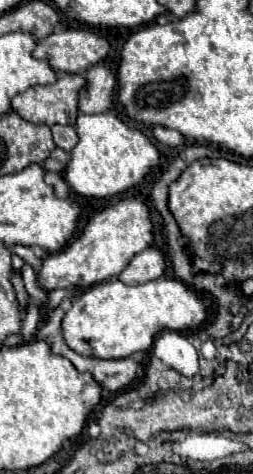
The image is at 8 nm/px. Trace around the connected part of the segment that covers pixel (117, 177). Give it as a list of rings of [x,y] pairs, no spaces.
[[[103,112],[103,114],[79,114],[75,130],[79,134],[79,142],[77,146],[71,150],[71,160],[67,164],[65,170],[65,180],[67,184],[81,196],[91,196],[91,198],[107,198],[113,194],[119,194],[127,188],[137,186],[139,182],[143,182],[143,178],[159,164],[159,150],[155,144],[151,144],[151,140],[147,138],[147,134],[143,134],[141,130],[133,130],[129,128],[121,118],[117,118],[111,112]]]

